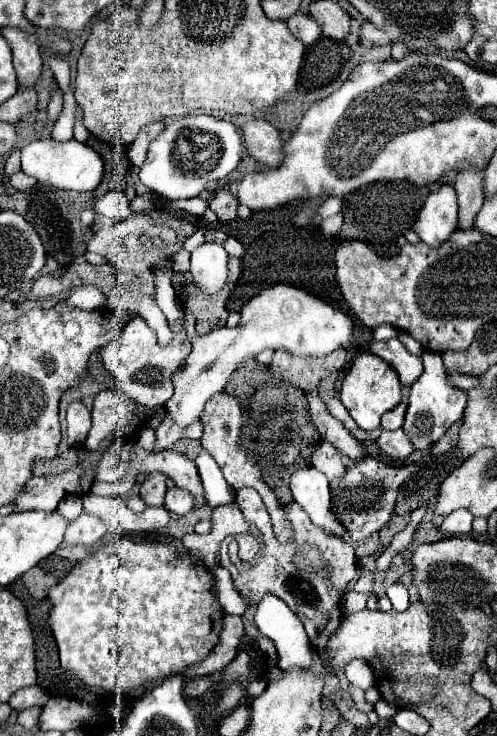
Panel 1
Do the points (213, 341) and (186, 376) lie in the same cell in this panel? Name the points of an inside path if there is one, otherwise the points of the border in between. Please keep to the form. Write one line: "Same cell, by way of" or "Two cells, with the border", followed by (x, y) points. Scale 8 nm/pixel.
Same cell, by way of (204, 360)

